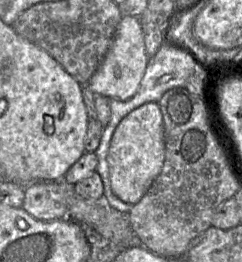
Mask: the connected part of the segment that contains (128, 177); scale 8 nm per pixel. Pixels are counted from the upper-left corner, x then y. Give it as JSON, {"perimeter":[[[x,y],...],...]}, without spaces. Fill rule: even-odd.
{"perimeter":[[[145,103],[126,115],[113,133],[107,155],[112,192],[127,204],[138,203],[160,174],[165,149],[163,116],[158,103]]]}

